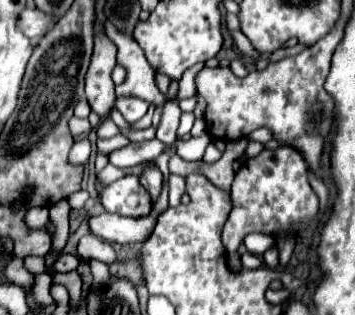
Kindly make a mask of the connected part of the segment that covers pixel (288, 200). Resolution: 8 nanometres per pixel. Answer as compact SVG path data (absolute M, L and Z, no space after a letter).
M281 146L277 150L263 150L259 156L245 160L239 172L235 174L231 198L233 210L221 232L221 240L227 252L235 252L243 242L243 238L251 232L277 234L291 230L295 222L301 222L299 228L305 228L319 212L319 198L309 186L305 160L291 146Z

